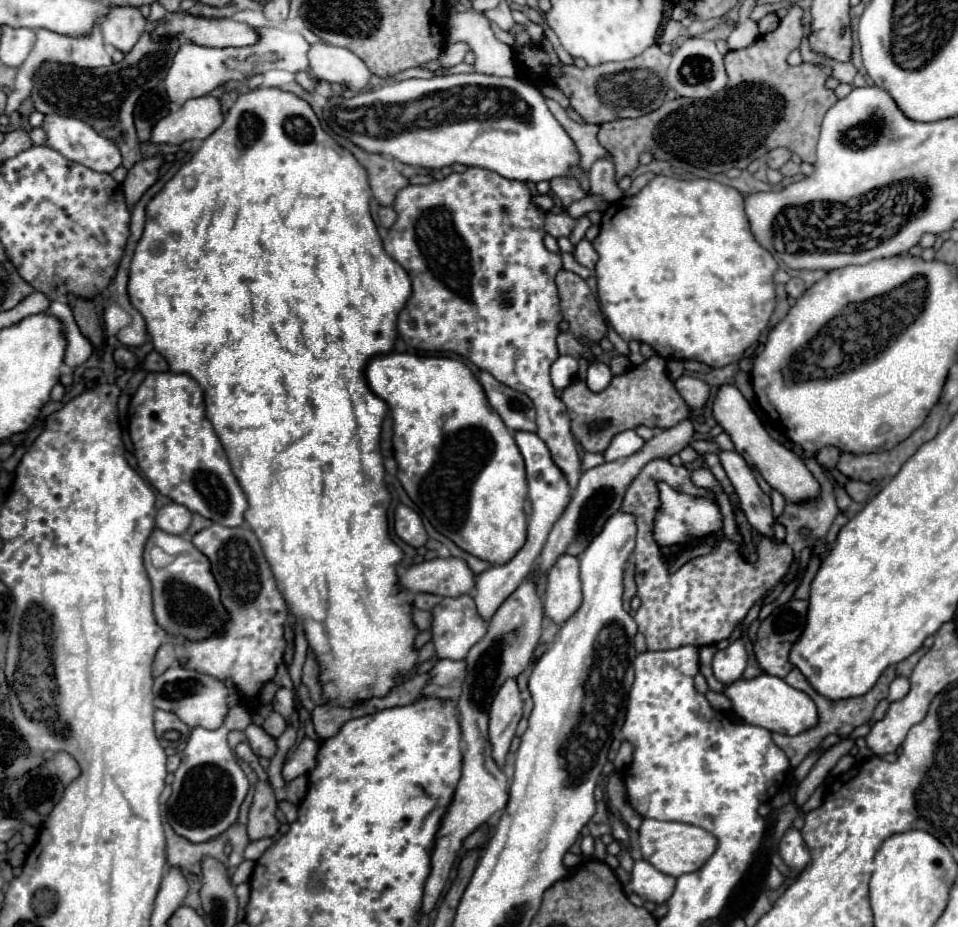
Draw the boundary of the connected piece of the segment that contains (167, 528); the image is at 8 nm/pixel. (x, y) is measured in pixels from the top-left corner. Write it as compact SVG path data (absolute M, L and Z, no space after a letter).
M170 502L158 510L156 528L168 534L184 534L190 526L190 520L192 520L192 512L186 506Z

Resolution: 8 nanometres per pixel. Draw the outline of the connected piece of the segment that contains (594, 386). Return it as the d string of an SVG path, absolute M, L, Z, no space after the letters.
M592 362L590 368L588 368L588 376L586 376L586 382L588 382L588 388L594 390L594 392L600 392L604 390L612 380L612 372L610 372L610 366L604 364L604 362Z

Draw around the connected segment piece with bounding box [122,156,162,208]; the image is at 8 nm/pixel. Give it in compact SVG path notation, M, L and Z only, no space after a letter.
M154 156L154 158L146 158L140 160L136 166L132 166L128 170L126 180L122 182L122 192L126 198L126 204L132 208L142 194L156 182L158 178L158 168L162 164L162 156Z

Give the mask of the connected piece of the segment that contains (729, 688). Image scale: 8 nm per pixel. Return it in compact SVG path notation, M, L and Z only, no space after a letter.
M760 674L756 678L740 678L732 684L724 686L724 696L732 702L734 712L748 724L754 726L764 726L770 732L780 732L780 734L800 734L806 728L812 728L816 724L816 704L808 698L808 694L788 686L782 678L770 676L770 674Z

